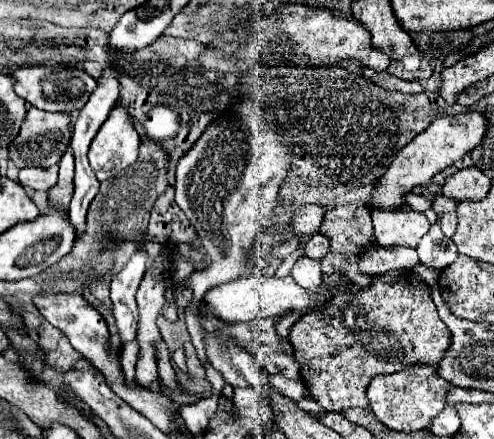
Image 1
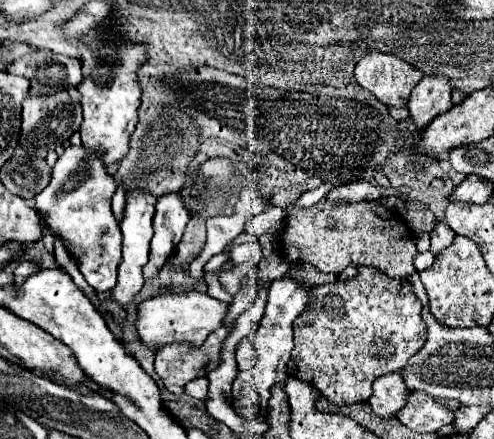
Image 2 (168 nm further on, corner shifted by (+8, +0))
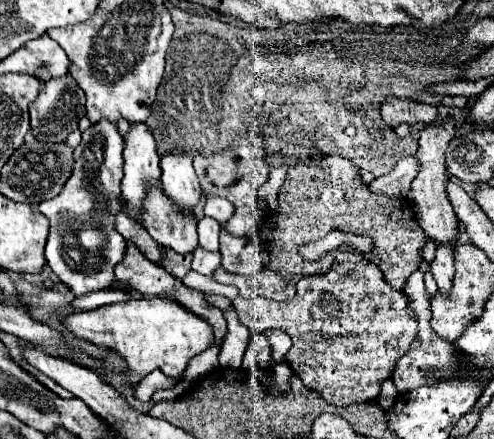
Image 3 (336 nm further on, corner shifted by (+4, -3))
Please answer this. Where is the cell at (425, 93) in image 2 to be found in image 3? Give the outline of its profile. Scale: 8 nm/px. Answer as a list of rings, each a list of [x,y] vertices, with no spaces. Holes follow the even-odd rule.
[[[448,116],[444,122],[430,122],[428,126],[424,126],[418,132],[418,152],[416,152],[416,160],[420,162],[420,170],[412,182],[412,188],[408,192],[408,202],[416,214],[416,220],[420,224],[420,228],[424,230],[426,236],[434,238],[436,244],[444,244],[444,242],[454,242],[456,240],[456,226],[458,220],[454,216],[452,204],[446,198],[446,190],[444,186],[450,180],[448,168],[446,168],[446,148],[448,142],[456,136],[456,124],[454,118]]]

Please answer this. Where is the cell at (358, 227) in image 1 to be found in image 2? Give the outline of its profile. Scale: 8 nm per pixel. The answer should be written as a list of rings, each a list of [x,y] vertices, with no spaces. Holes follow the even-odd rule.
[[[276,189],[272,193],[272,205],[288,209],[284,217],[284,231],[276,243],[276,251],[292,263],[310,263],[322,273],[342,273],[350,263],[364,263],[380,269],[392,279],[408,279],[414,269],[414,257],[418,253],[414,245],[414,233],[404,223],[402,215],[386,209],[380,201],[352,201],[352,203],[328,203],[320,201],[308,209],[294,207],[302,189]],[[334,217],[336,227],[328,229],[326,219]]]

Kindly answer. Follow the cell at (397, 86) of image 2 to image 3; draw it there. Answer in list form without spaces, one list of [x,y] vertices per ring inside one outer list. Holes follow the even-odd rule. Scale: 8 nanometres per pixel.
[[[386,96],[384,102],[380,104],[380,112],[382,112],[384,122],[392,128],[396,128],[402,122],[408,122],[408,124],[432,122],[438,116],[436,106],[420,104],[416,100],[398,98],[398,96]]]

